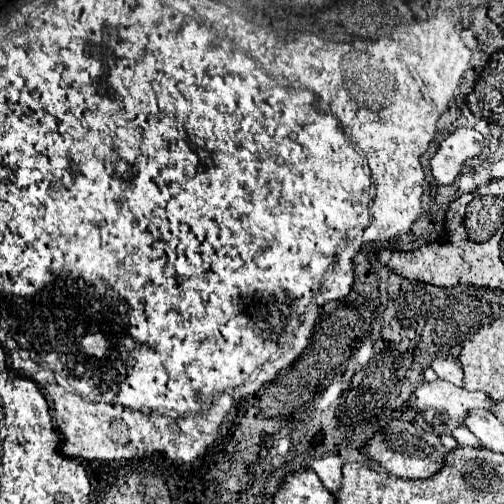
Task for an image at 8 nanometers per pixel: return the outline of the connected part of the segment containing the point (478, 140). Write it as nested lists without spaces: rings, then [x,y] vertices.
[[[456,128],[452,134],[448,134],[436,154],[430,158],[430,168],[434,178],[440,184],[452,184],[458,176],[462,164],[468,158],[474,158],[482,152],[484,138],[474,128]]]

